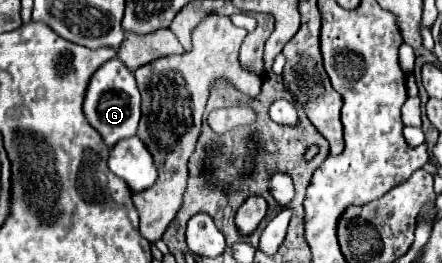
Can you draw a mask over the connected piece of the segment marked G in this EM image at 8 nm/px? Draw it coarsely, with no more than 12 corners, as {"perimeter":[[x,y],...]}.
{"perimeter":[[118,58],[88,82],[82,110],[108,148],[134,136],[140,92]]}

